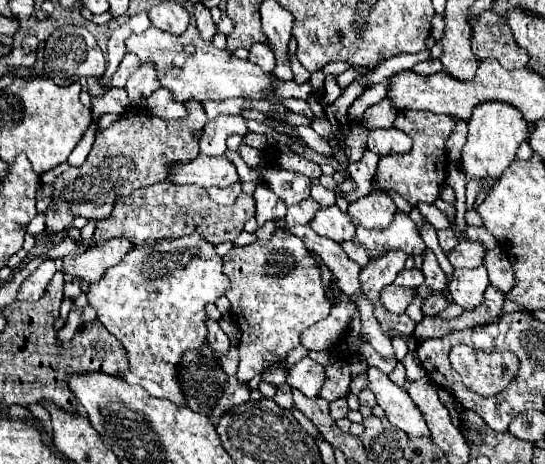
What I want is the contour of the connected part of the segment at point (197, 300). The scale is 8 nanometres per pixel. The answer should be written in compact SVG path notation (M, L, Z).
M190 234L190 236L182 236L182 238L176 238L176 240L166 240L166 242L158 242L154 246L136 246L128 258L124 258L124 262L120 262L120 266L112 266L110 270L106 270L106 274L102 276L102 280L98 284L92 284L90 286L90 292L88 292L88 300L90 304L98 310L98 316L96 320L100 324L104 324L124 346L124 350L128 352L128 360L130 360L130 370L126 370L124 374L124 380L128 380L130 384L140 384L142 388L146 388L152 396L162 396L162 398L170 398L172 402L176 404L184 404L184 398L180 394L180 388L178 388L178 382L176 382L176 366L184 354L184 350L192 350L192 348L200 348L200 344L204 344L206 340L206 326L204 326L204 320L206 320L206 312L204 312L204 306L208 302L216 302L226 290L230 288L230 278L224 274L224 266L222 266L222 256L216 254L216 246L210 244L208 240L204 240L200 234Z

